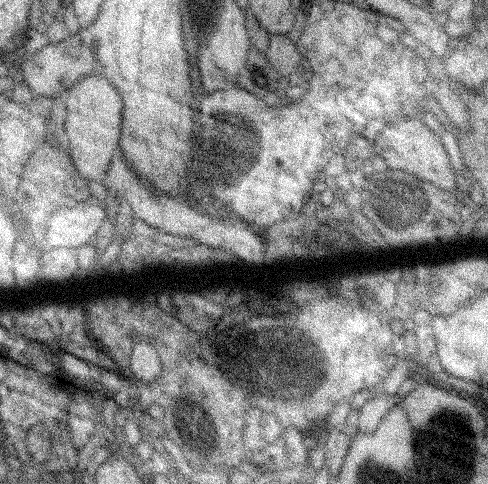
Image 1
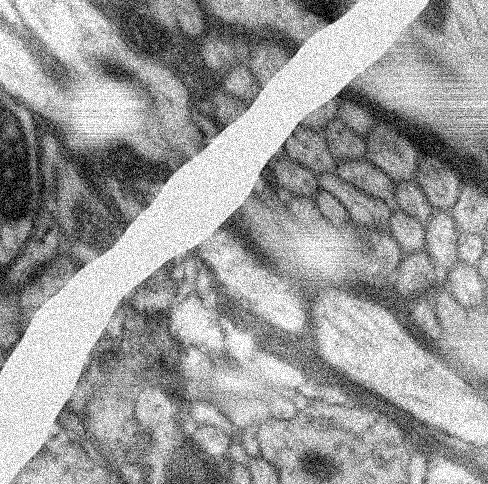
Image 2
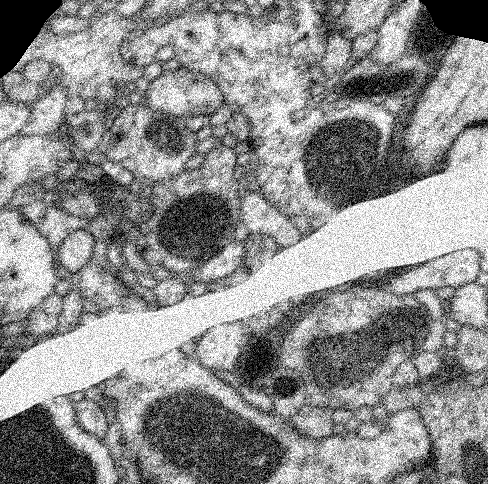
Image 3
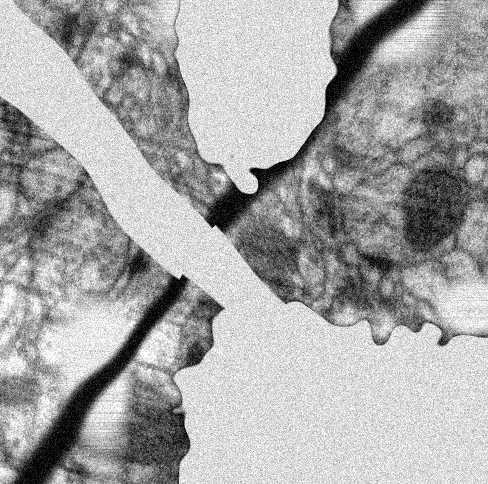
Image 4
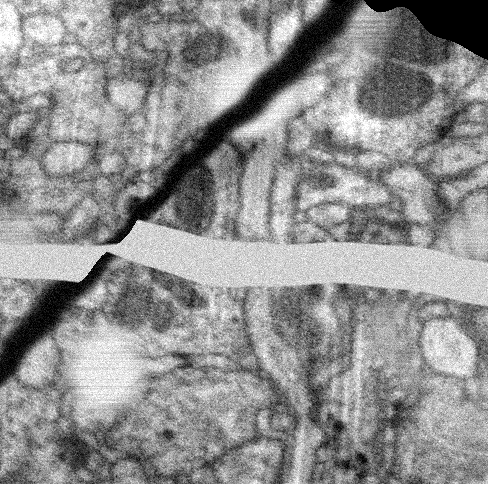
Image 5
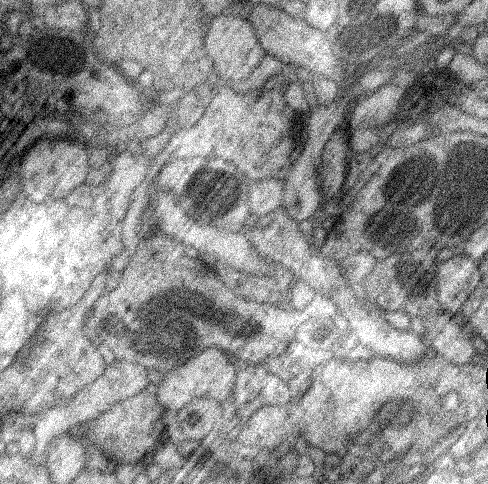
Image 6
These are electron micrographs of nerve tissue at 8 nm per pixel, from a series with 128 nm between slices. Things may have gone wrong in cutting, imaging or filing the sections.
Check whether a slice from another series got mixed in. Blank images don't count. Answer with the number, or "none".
2

